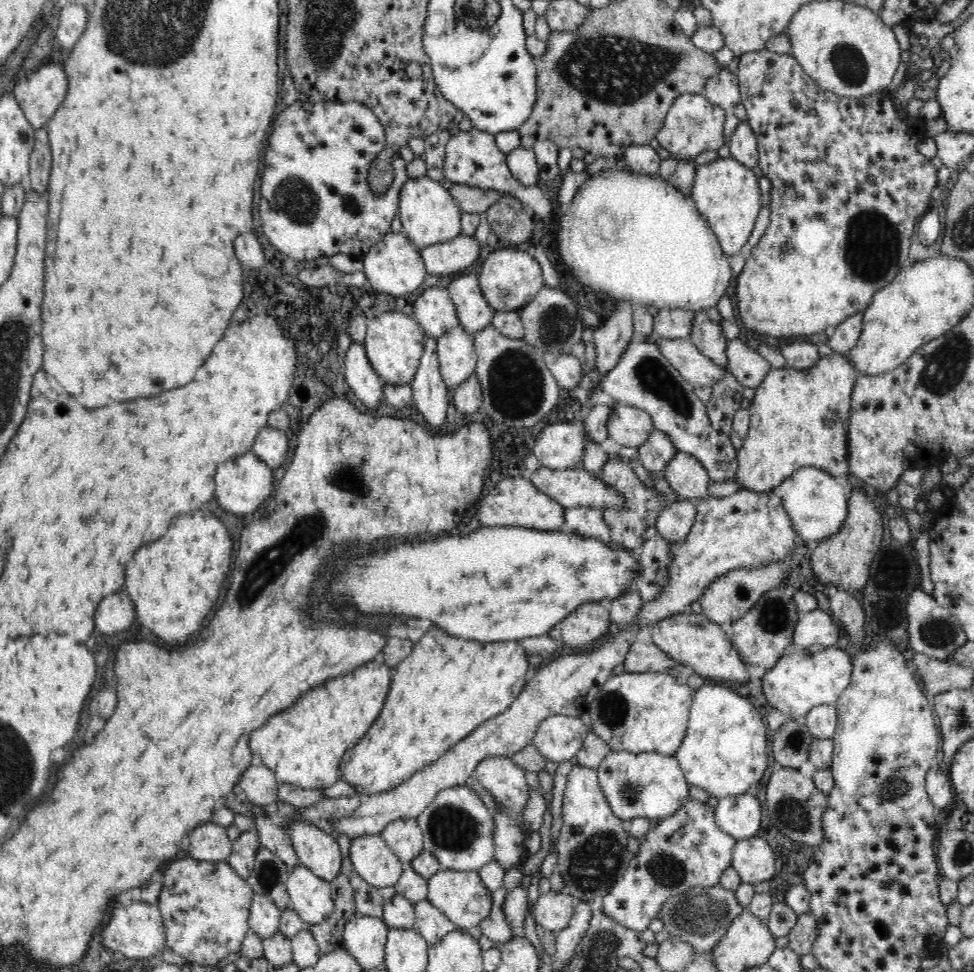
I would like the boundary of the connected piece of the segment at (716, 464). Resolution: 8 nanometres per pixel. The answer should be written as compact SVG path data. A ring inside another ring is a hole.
M636 336L620 355L620 360L599 383L599 388L609 394L616 404L634 406L650 415L653 426L664 431L676 450L694 455L706 468L714 482L734 481L738 476L737 451L726 432L712 428L706 415L706 406L695 395L695 387L688 383L672 364L659 352L650 336Z

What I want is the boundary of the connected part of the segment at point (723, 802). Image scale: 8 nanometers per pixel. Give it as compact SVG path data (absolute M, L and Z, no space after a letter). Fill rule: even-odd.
M754 789L738 796L720 798L714 808L716 825L736 841L756 836L760 829L761 814L760 801Z

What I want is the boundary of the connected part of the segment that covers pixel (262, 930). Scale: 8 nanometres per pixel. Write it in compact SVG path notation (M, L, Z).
M256 892L252 896L249 912L249 930L263 940L279 932L282 911L266 894Z

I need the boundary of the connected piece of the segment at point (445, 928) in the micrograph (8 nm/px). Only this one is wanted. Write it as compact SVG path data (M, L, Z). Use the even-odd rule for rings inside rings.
M427 900L415 903L414 929L424 937L429 946L437 944L443 936L457 928L441 910Z

